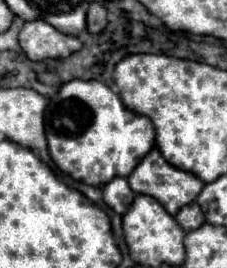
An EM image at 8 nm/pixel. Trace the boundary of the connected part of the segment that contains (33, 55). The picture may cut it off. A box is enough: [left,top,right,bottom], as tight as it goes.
[19,20,81,62]

